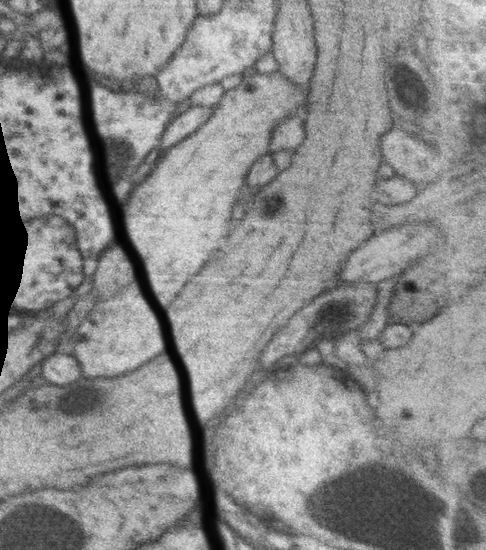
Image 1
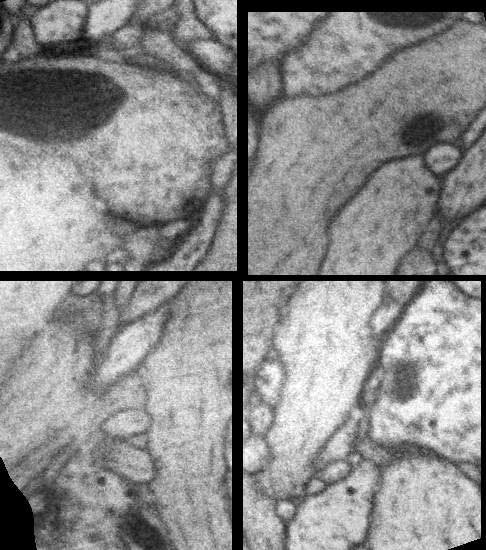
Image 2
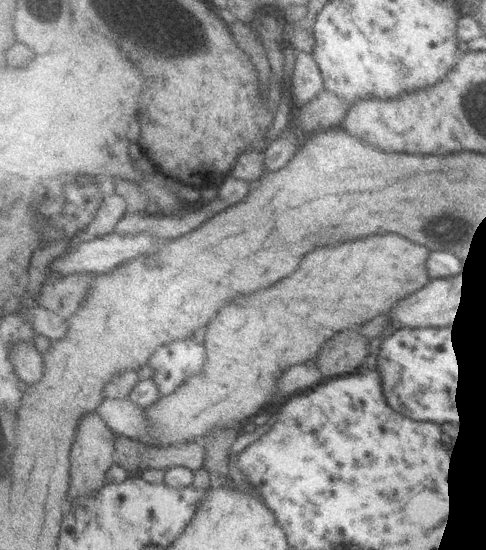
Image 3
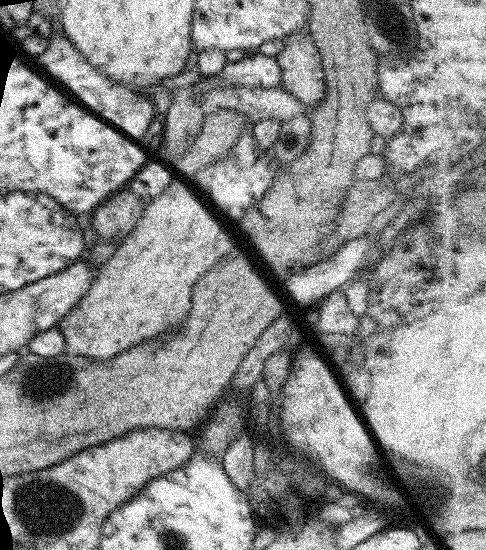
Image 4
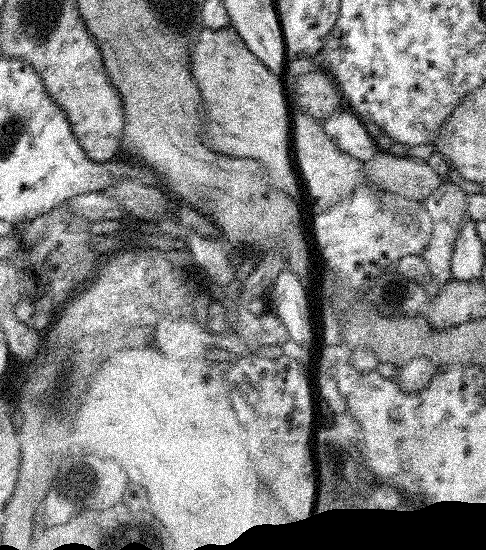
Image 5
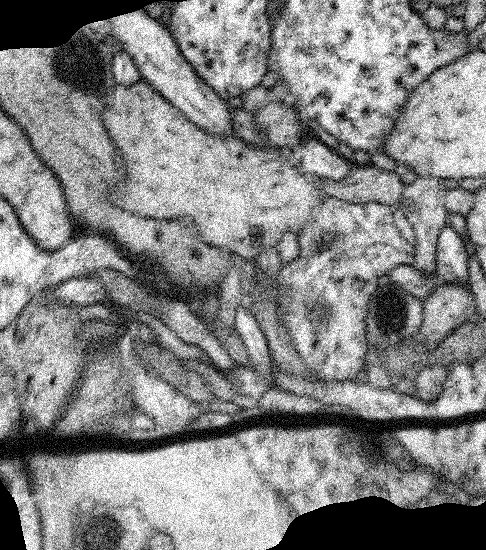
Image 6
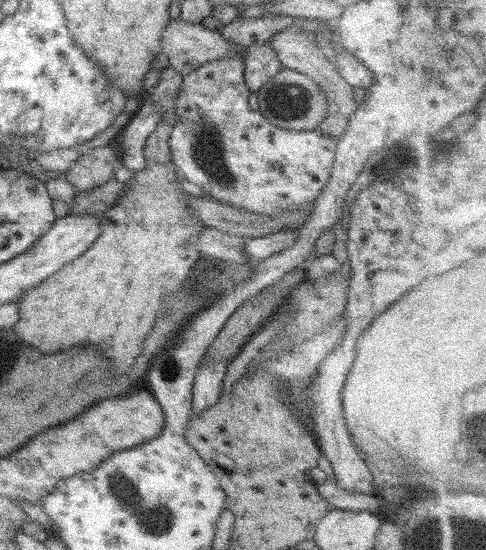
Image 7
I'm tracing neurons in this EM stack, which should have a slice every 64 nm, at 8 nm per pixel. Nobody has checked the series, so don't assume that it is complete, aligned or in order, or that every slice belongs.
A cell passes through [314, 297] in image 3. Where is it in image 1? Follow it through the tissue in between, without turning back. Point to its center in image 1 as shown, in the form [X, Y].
[179, 215]

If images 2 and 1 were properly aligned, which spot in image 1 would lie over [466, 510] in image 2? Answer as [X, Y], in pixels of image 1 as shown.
[86, 22]

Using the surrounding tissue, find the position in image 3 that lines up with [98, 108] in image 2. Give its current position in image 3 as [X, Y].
[183, 49]

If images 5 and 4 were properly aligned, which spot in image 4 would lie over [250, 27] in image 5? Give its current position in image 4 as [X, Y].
[57, 305]

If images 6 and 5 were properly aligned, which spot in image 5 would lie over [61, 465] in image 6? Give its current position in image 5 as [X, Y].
[51, 417]

